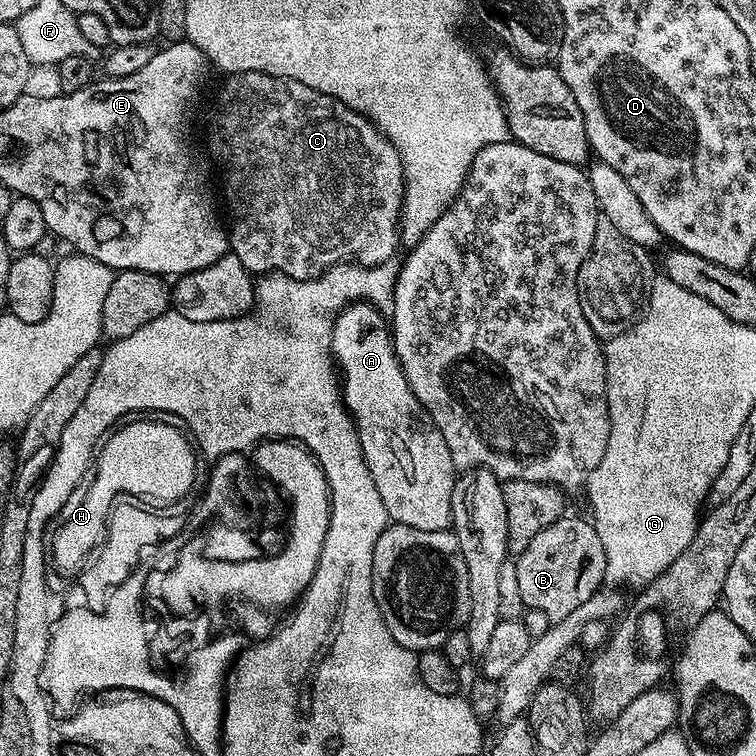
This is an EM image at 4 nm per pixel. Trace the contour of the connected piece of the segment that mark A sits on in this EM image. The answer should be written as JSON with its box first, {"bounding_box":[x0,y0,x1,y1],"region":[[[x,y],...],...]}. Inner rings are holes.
{"bounding_box":[332,302,458,530],"region":[[[357,302],[348,305],[332,323],[332,354],[338,365],[339,375],[342,377],[342,395],[344,405],[352,413],[352,419],[356,421],[356,433],[358,442],[362,446],[362,454],[366,458],[366,466],[370,466],[370,478],[374,478],[374,486],[378,486],[378,494],[382,494],[382,506],[386,506],[389,521],[402,526],[414,526],[414,530],[448,530],[452,526],[452,495],[456,485],[458,470],[450,458],[450,446],[446,446],[446,438],[434,426],[434,422],[428,417],[428,411],[418,402],[414,390],[406,382],[406,374],[400,365],[400,359],[396,356],[396,348],[392,345],[392,329],[385,313],[367,302]]]}

